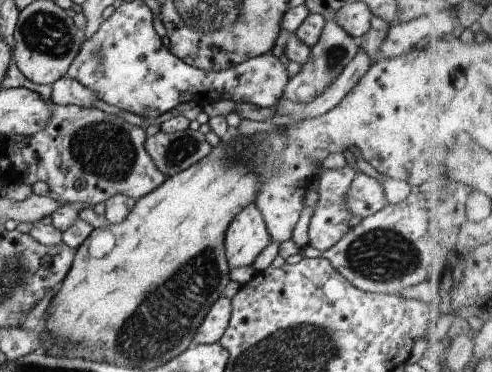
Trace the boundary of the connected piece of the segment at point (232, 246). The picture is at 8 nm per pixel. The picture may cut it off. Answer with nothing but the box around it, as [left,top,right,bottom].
[224,202,273,268]

